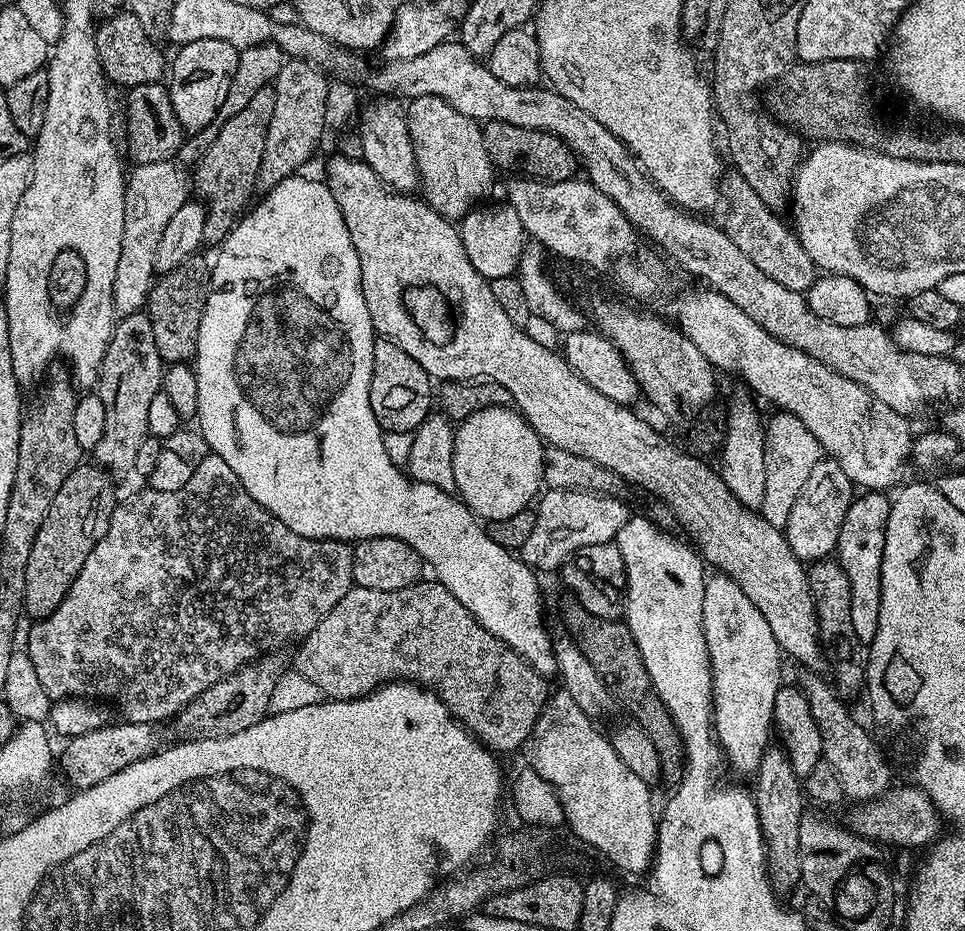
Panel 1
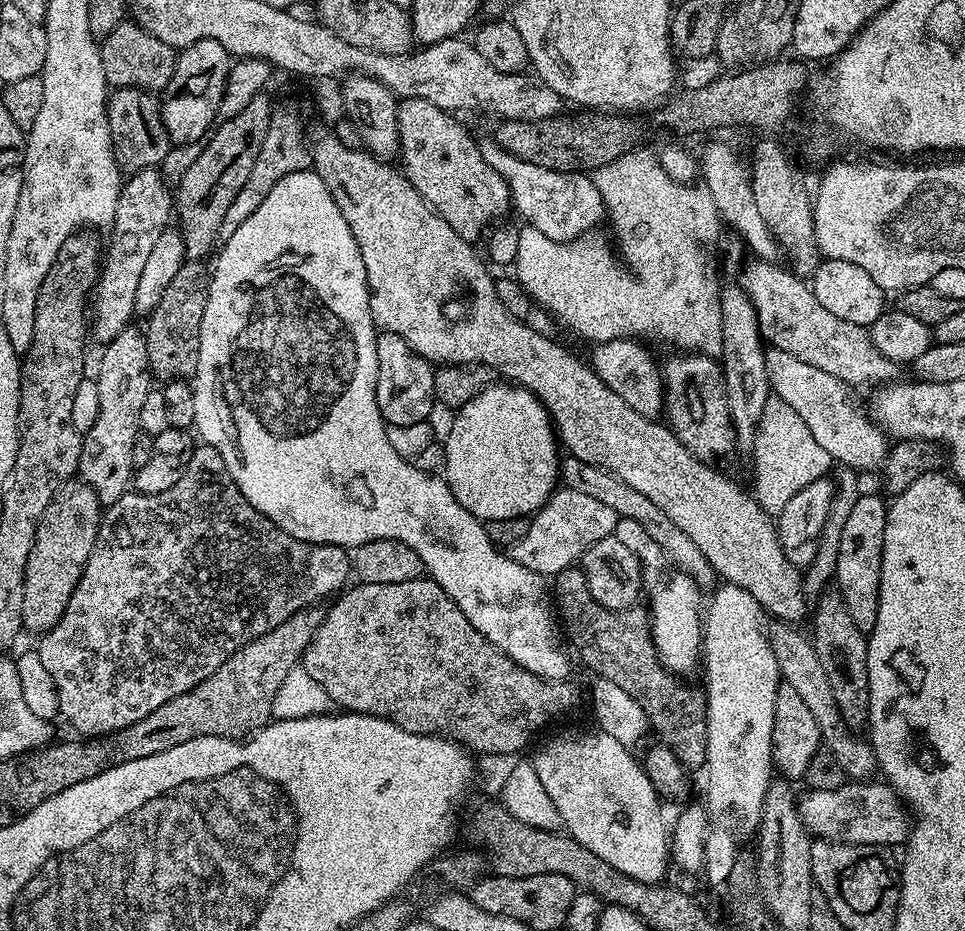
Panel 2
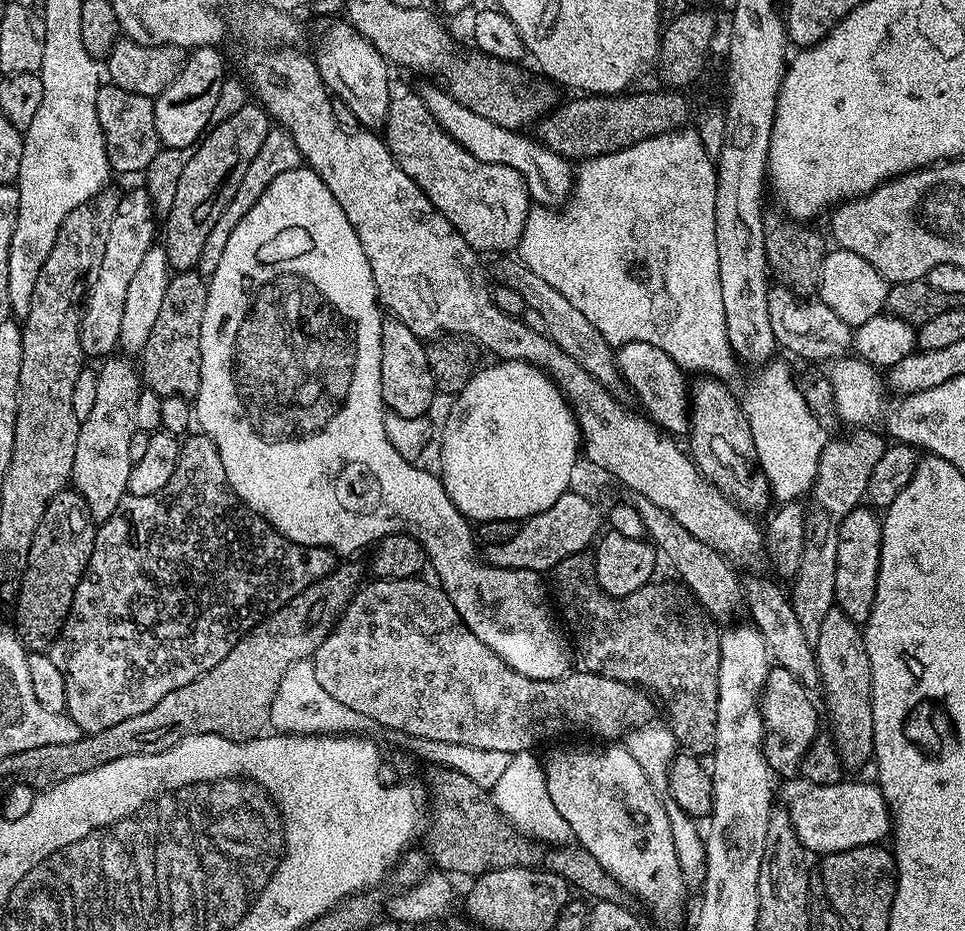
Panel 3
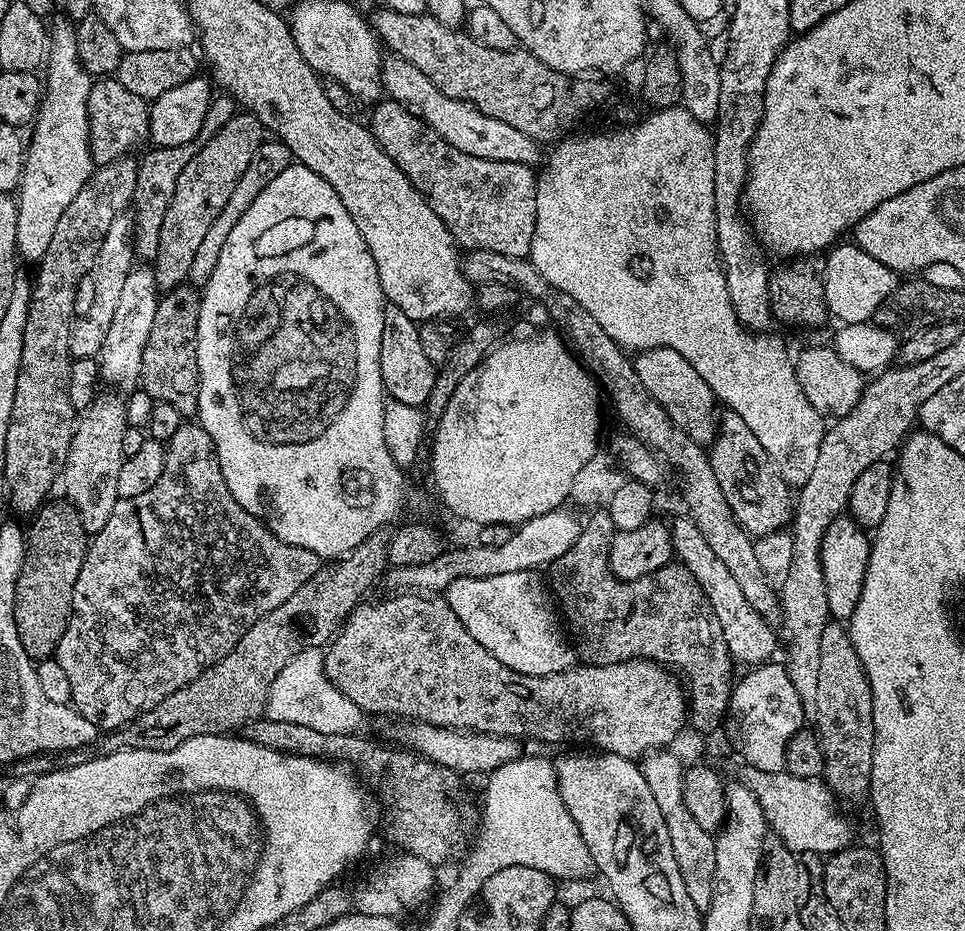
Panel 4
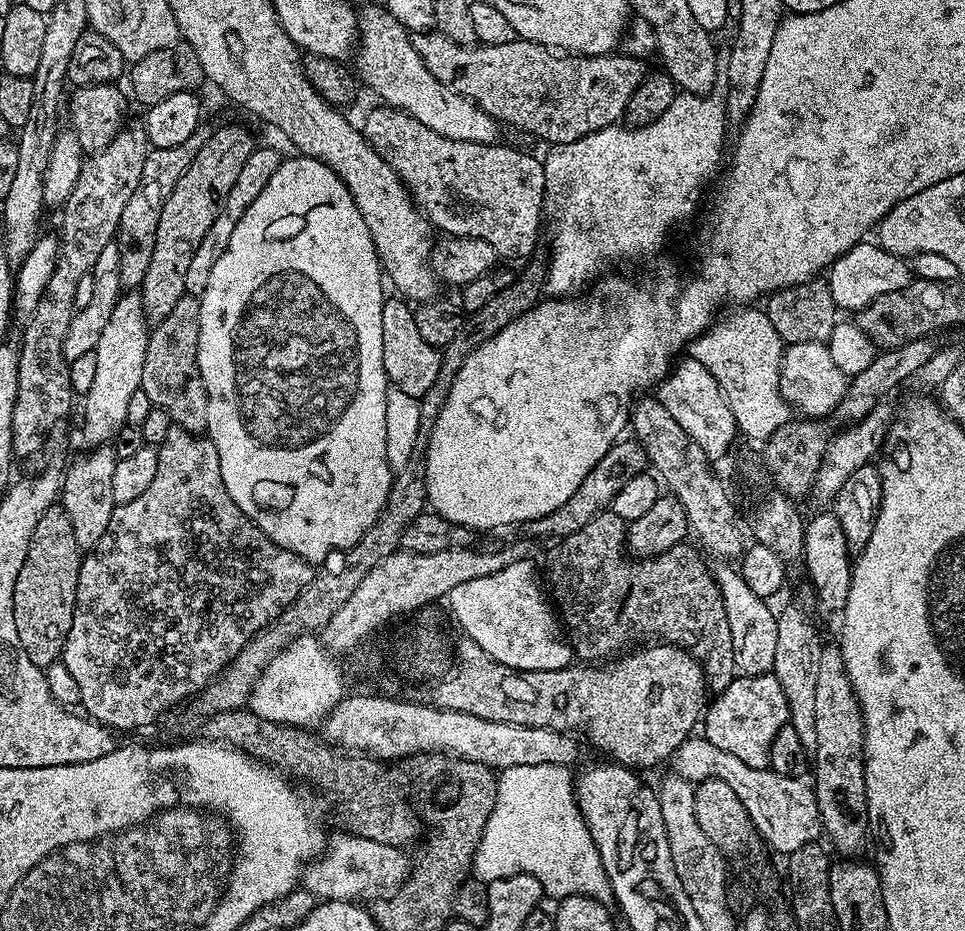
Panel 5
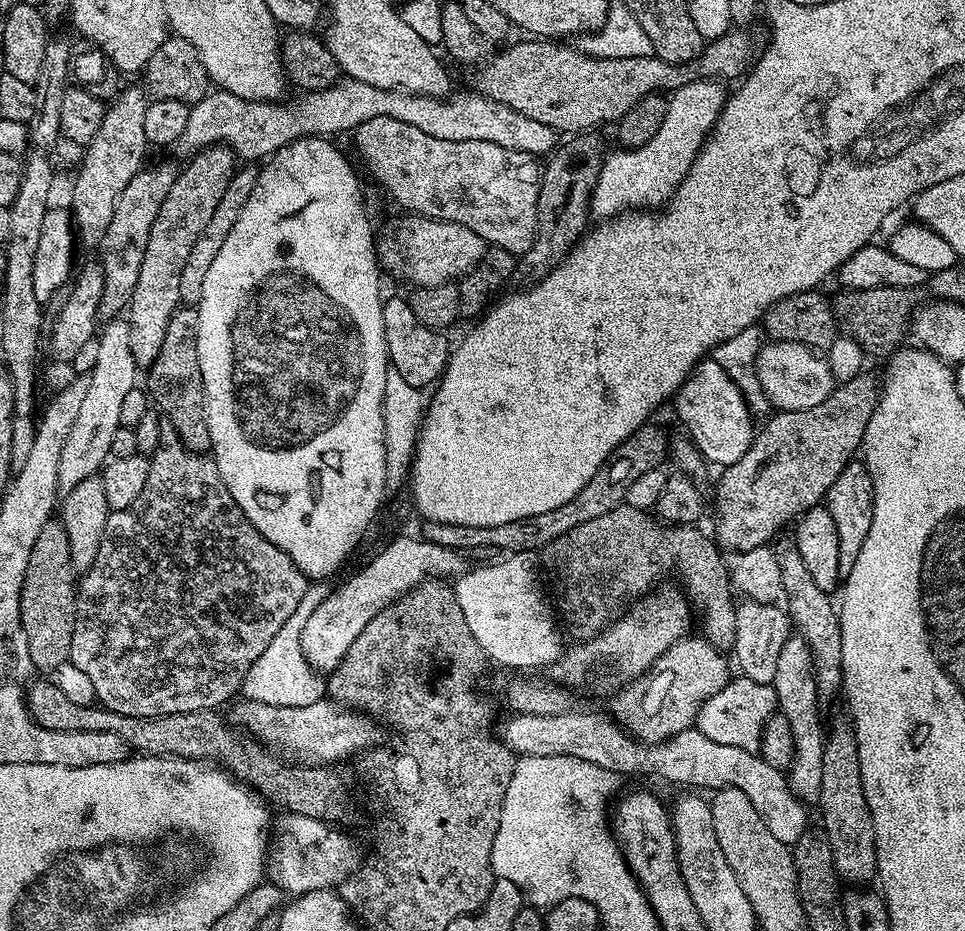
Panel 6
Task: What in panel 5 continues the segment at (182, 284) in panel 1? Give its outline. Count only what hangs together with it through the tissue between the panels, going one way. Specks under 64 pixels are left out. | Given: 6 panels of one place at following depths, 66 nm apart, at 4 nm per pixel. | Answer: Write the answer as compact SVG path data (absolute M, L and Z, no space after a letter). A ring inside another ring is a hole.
M184 295L178 298L174 310L166 318L155 323L148 336L146 362L142 366L140 389L150 398L152 407L165 408L170 414L173 425L193 434L204 434L208 431L208 395L202 382L202 374L196 359L198 358L198 334L200 333L200 297Z

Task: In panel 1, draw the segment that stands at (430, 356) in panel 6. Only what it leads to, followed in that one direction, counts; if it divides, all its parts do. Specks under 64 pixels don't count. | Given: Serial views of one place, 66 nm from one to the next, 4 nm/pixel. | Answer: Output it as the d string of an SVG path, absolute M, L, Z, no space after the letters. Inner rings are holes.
M387 338L376 340L374 362L372 363L372 377L370 378L370 410L374 410L374 418L378 422L381 432L410 432L415 433L425 418L434 408L434 380L428 375L406 350L402 350L396 343Z

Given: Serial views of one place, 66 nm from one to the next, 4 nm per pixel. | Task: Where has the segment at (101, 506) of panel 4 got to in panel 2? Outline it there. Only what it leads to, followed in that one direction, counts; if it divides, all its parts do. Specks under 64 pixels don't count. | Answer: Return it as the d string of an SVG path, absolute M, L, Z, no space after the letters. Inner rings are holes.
M129 326L109 344L103 345L100 373L94 376L98 386L98 419L80 442L79 479L89 484L101 505L118 502L129 491L134 480L132 451L134 438L140 433L142 406L146 394L154 390L154 377L150 371L150 358L146 352L146 338L141 329Z

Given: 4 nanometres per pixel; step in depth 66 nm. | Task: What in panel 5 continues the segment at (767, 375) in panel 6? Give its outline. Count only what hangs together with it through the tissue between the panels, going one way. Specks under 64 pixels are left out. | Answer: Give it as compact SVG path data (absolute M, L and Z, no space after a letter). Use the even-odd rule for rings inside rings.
M802 342L785 347L780 367L780 393L786 403L795 409L801 417L831 417L835 413L836 407L842 402L849 387L850 377L842 374L842 370L838 370L834 358L830 358L827 344Z

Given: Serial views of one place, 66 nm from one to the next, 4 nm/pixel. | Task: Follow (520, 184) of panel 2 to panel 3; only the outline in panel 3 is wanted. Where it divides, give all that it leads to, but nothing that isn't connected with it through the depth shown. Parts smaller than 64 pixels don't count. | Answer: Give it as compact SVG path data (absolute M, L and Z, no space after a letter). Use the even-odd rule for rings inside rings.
M430 88L422 92L424 103L427 104L430 114L454 138L454 142L462 145L467 152L474 154L478 162L490 162L498 166L510 166L522 174L522 178L528 187L528 195L537 205L555 209L563 205L572 195L574 183L574 170L563 156L557 155L544 147L538 140L529 136L520 136L517 129L498 126L490 122L490 118L482 118L474 114L466 106L462 106L453 96L441 92L441 94Z

